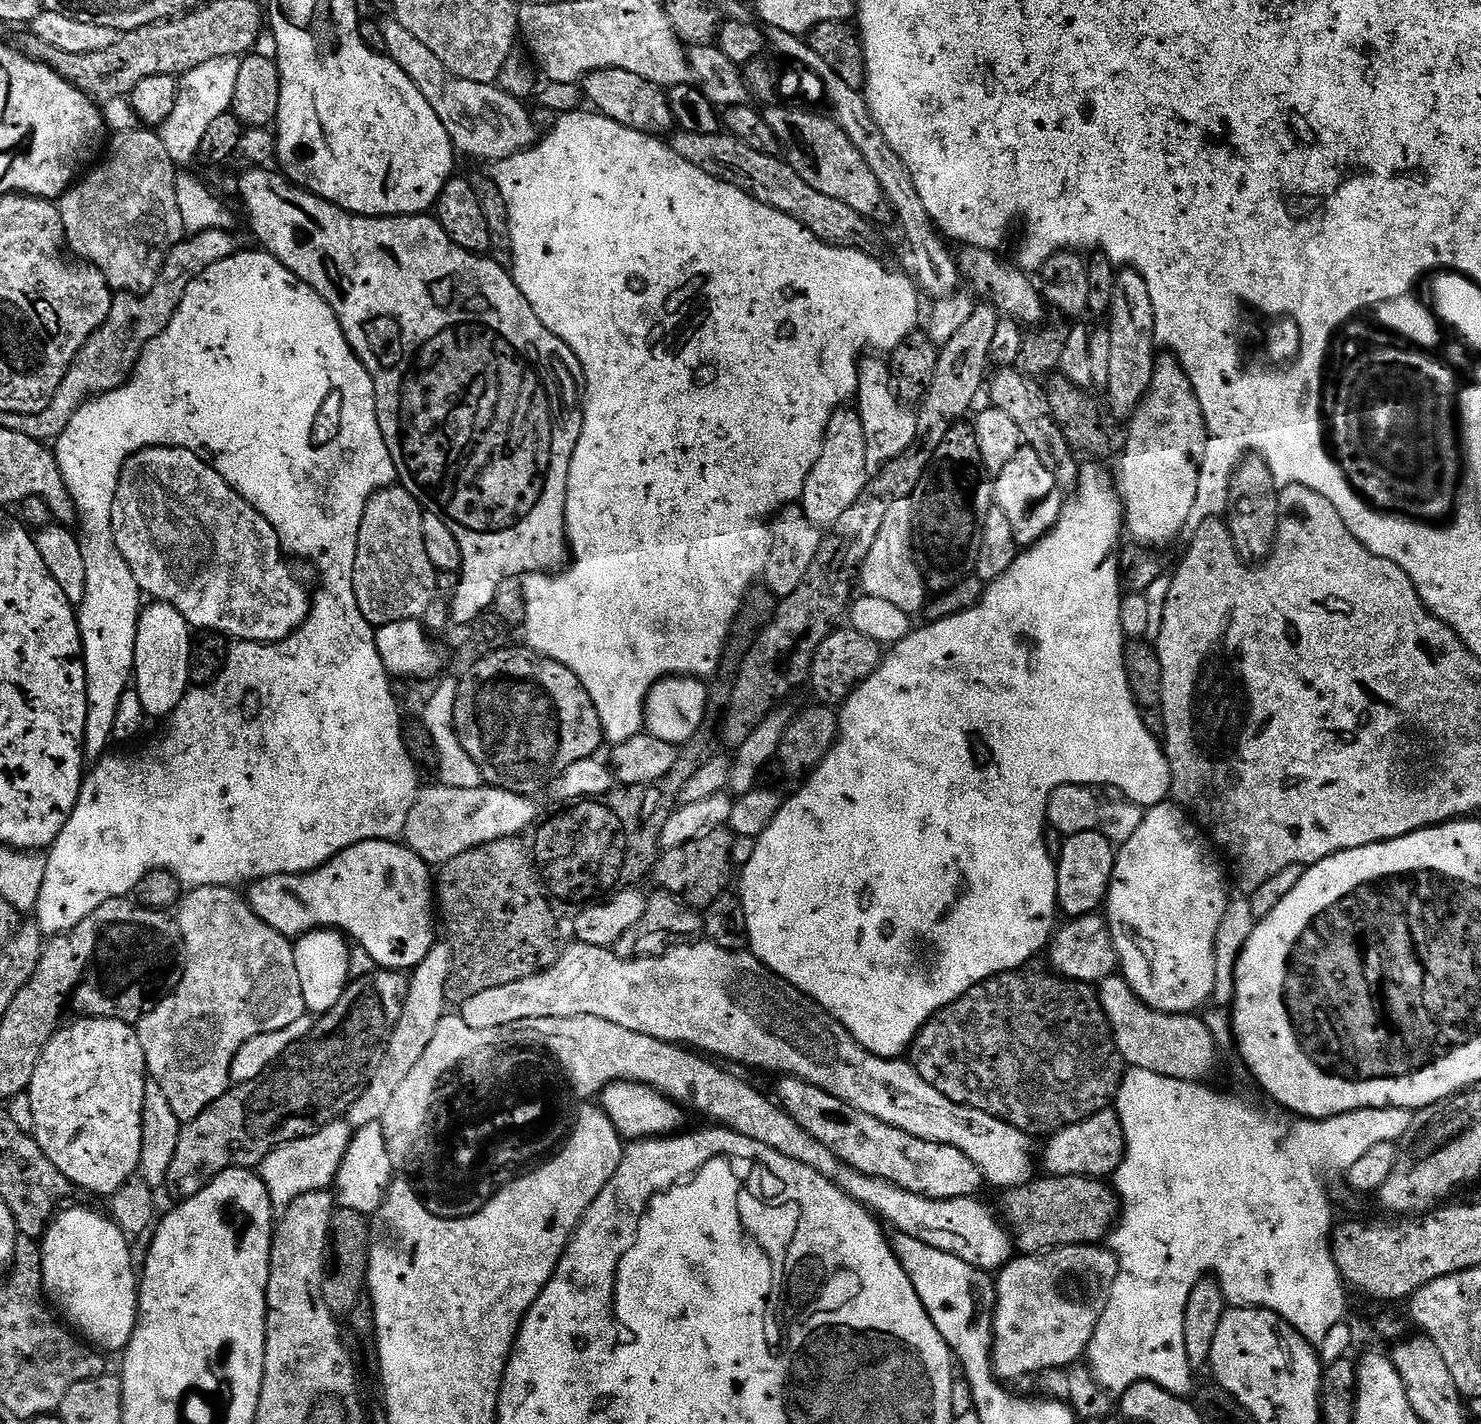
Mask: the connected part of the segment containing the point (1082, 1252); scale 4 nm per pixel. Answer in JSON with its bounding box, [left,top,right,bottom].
[994,1244,1120,1381]

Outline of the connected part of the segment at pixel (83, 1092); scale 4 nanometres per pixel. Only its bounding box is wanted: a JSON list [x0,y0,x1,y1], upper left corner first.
[26,1018,146,1198]

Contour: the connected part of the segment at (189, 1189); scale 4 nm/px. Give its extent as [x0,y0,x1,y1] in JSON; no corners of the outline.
[165,976,393,1202]

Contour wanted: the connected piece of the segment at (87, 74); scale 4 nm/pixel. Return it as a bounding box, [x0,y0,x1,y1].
[46,24,160,102]

